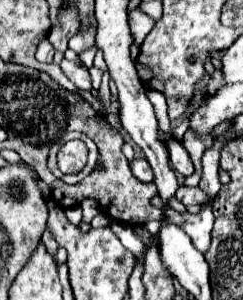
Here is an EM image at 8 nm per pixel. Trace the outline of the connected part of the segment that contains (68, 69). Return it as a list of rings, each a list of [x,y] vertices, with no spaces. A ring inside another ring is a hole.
[[[63,59],[63,61],[61,61],[61,69],[63,69],[63,73],[67,75],[67,79],[69,79],[71,83],[75,83],[79,89],[85,89],[85,91],[91,89],[91,77],[89,77],[87,67]]]

